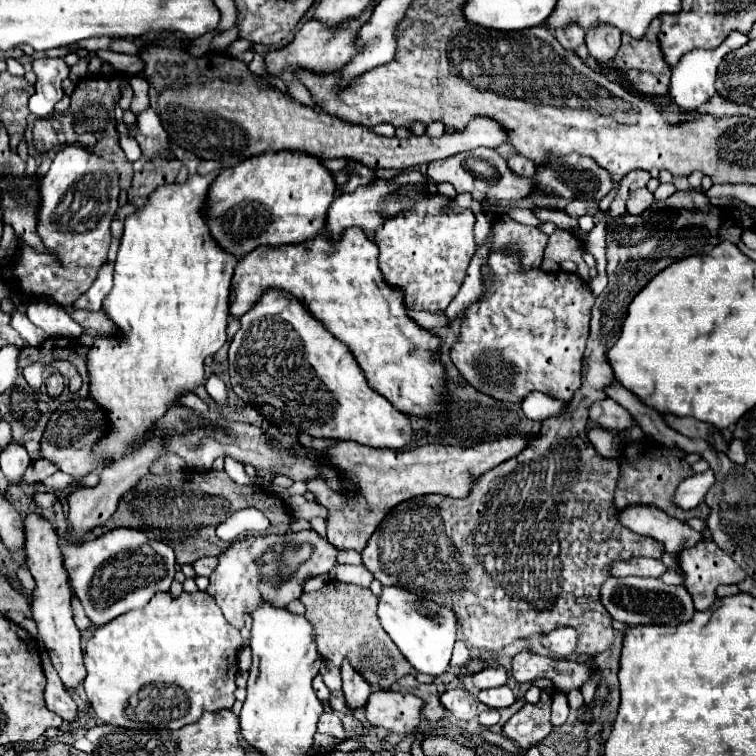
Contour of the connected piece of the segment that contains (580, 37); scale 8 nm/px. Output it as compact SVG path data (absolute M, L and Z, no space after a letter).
M576 25L568 27L568 29L558 29L554 33L554 37L560 41L560 45L566 49L566 51L574 51L576 47L580 47L584 43L584 31Z

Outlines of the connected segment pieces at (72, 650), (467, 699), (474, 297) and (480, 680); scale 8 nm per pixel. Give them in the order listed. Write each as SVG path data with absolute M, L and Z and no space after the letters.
M36 513L26 515L24 527L26 527L26 563L28 563L28 571L32 573L32 577L36 581L36 589L32 593L32 619L38 627L38 639L48 649L56 673L60 675L64 687L72 689L84 681L86 669L82 663L80 631L76 629L76 625L72 621L72 609L70 609L72 593L70 593L66 569L62 565L64 557L60 551L58 533L48 519L44 519Z
M448 689L440 695L440 703L456 717L462 721L476 719L478 709L476 709L476 697L470 695L466 689Z
M488 239L482 243L482 247L478 249L478 253L472 257L466 279L462 283L462 289L458 291L458 295L452 299L452 303L448 305L446 313L450 319L462 315L466 311L466 307L476 303L482 297L482 279L480 279L480 265L486 261L488 257Z
M490 665L484 671L472 675L472 681L474 681L474 687L480 691L490 689L490 687L500 687L506 683L506 669L498 665Z

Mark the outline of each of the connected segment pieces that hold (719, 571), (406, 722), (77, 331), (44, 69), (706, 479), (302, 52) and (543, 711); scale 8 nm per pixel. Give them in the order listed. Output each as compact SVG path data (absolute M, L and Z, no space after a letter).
M710 539L702 541L702 543L698 543L690 549L684 549L684 553L680 553L680 567L682 567L682 573L684 573L684 585L694 599L696 611L706 611L716 601L716 587L736 585L736 583L742 583L748 577L744 573L744 569L740 569L740 565L736 565L736 561L732 561L732 557L728 557L728 553L724 553Z
M372 691L362 711L370 725L394 733L410 733L420 723L422 701L410 693Z
M32 301L26 311L28 319L46 331L48 337L70 337L78 339L84 329L76 323L70 313L52 301Z
M36 59L32 63L36 73L36 93L30 97L30 113L50 115L54 105L64 97L62 81L68 77L70 69L62 59Z
M708 469L706 473L694 473L692 477L684 479L674 495L674 505L682 507L682 509L692 509L696 507L700 501L704 501L706 491L714 485L714 473L712 469Z
M308 21L302 25L302 29L294 35L294 39L288 45L266 53L266 71L272 77L280 77L286 71L294 73L296 69L308 69L314 73L334 73L336 69L340 69L340 65L344 65L344 61L348 61L348 53L352 49L352 45L348 45L348 41L352 41L352 29L356 29L356 25L348 25L344 33L332 33L332 37L328 37L328 33L324 33L324 29L316 25L316 21Z
M542 691L540 701L534 705L526 703L516 715L508 719L508 723L502 727L502 733L508 739L516 741L516 745L520 745L522 749L530 749L532 745L542 741L552 729L550 703L552 697L546 691Z

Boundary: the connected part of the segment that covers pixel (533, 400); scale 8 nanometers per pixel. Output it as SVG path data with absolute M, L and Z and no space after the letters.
M530 393L524 401L522 401L522 411L528 419L534 419L534 421L544 421L548 417L552 417L554 413L562 413L564 411L564 405L562 401L556 401L552 397L546 397L544 393Z

